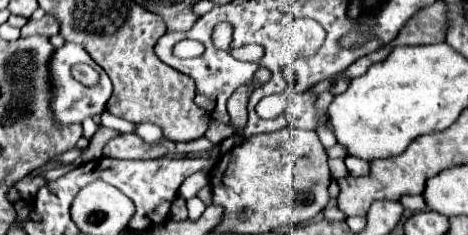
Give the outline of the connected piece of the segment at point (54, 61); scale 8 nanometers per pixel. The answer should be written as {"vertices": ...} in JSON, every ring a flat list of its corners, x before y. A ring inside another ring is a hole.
{"vertices":[[66,42,62,48,56,48,50,62,48,62,48,78,50,78,50,112,54,114,54,122,60,126,68,126,68,124,82,124,84,118,88,116,96,116,104,110,106,100,112,94,112,82,108,78,108,74,94,62,92,66,102,74,100,84,96,88,84,88,80,86,74,76,72,76,72,66,78,62,88,62,90,64,90,54,72,42]]}

